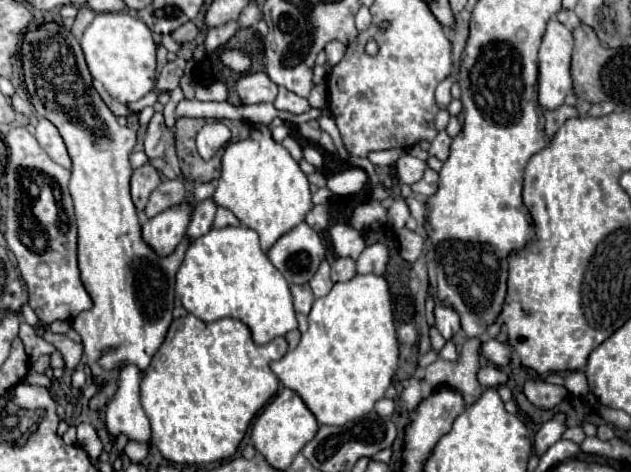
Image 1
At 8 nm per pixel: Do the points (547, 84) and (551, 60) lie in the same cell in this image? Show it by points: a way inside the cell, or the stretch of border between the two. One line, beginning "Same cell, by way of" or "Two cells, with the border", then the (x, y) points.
Same cell, by way of (553, 72)

